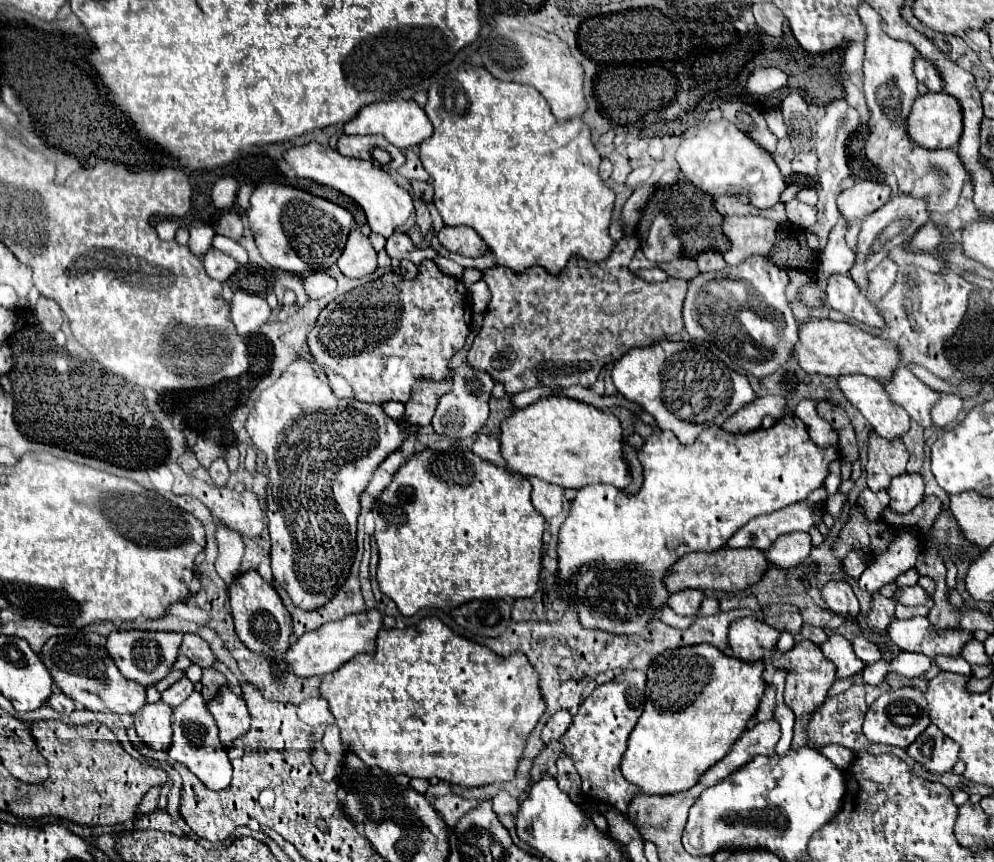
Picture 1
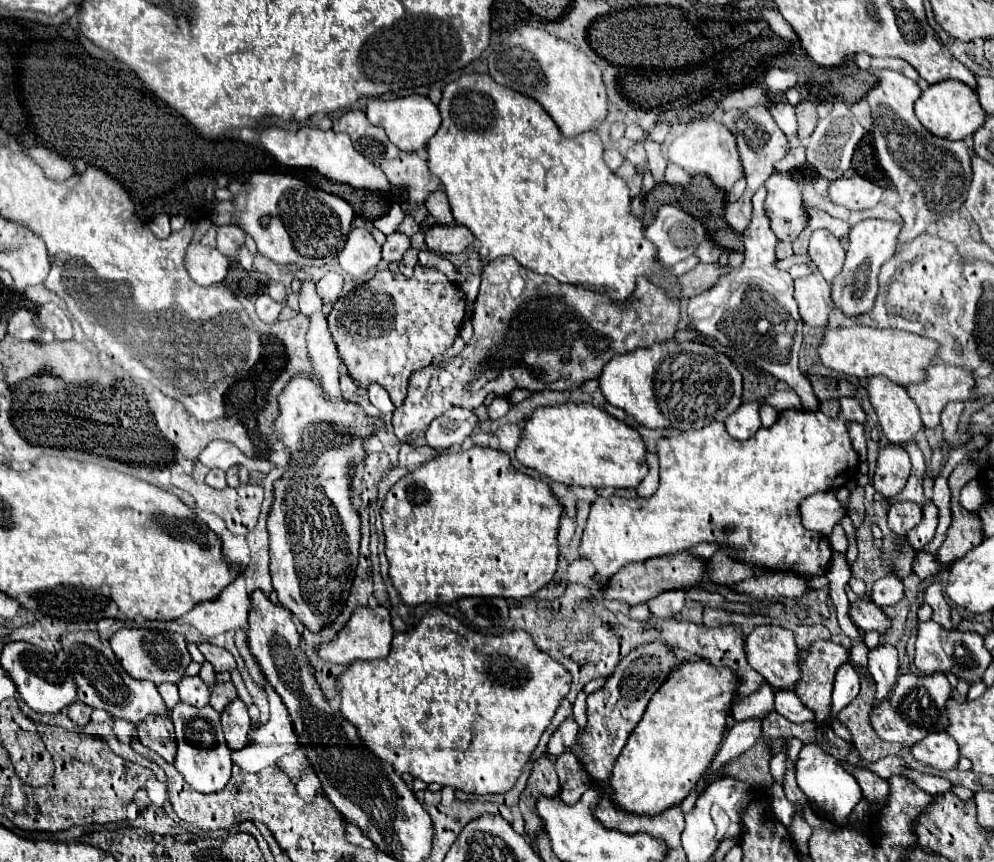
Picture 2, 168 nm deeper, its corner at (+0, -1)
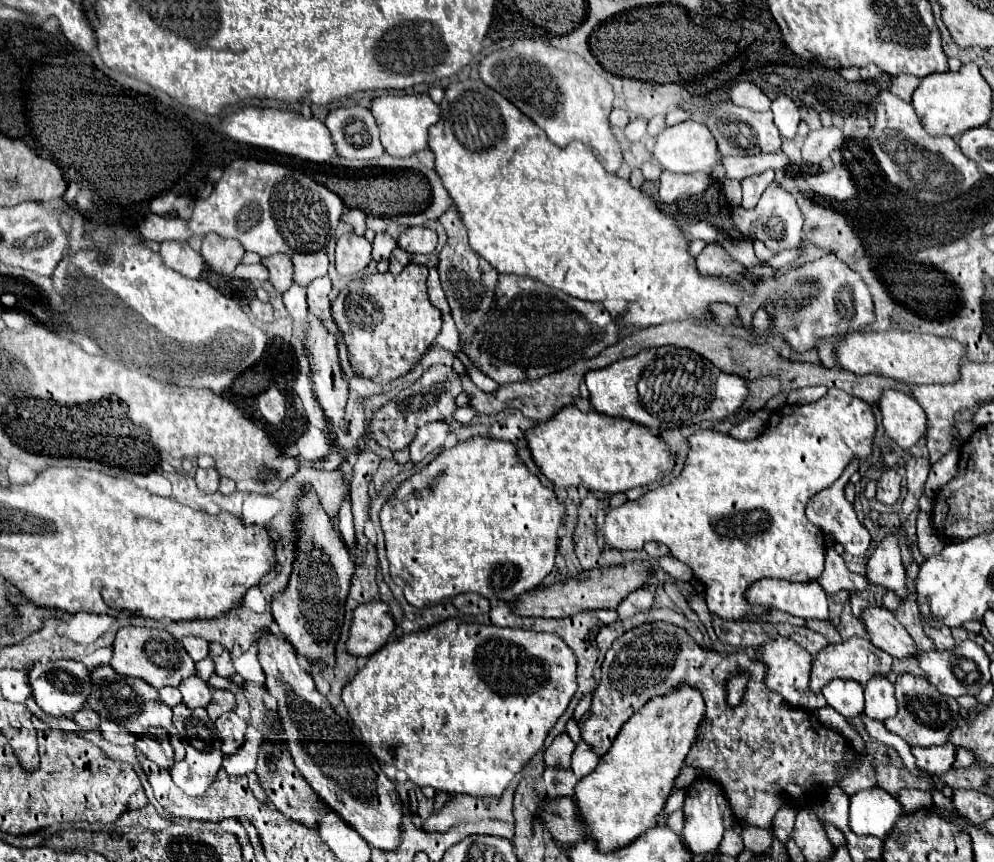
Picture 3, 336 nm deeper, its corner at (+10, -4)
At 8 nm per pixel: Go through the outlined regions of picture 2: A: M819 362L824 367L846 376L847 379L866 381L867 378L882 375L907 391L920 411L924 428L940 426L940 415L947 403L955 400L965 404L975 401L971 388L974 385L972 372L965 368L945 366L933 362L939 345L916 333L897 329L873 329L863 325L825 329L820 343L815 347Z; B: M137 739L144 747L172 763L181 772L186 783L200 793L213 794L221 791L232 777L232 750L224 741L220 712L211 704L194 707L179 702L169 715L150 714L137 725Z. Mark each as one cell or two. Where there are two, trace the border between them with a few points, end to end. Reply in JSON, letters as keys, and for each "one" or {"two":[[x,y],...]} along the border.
{"A":{"two":[[933,362],[923,371],[923,377],[919,381],[909,383],[904,388]]},"B":{"two":[[169,715],[176,746],[173,763]]}}

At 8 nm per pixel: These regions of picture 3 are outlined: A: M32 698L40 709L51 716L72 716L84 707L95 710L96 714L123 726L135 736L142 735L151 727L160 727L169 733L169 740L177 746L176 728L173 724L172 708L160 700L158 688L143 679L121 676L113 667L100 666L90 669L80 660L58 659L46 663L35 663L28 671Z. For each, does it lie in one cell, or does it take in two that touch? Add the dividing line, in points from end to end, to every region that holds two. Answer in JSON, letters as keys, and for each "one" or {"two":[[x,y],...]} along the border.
{"A":{"two":[[91,669],[91,692],[85,703],[87,705]]}}

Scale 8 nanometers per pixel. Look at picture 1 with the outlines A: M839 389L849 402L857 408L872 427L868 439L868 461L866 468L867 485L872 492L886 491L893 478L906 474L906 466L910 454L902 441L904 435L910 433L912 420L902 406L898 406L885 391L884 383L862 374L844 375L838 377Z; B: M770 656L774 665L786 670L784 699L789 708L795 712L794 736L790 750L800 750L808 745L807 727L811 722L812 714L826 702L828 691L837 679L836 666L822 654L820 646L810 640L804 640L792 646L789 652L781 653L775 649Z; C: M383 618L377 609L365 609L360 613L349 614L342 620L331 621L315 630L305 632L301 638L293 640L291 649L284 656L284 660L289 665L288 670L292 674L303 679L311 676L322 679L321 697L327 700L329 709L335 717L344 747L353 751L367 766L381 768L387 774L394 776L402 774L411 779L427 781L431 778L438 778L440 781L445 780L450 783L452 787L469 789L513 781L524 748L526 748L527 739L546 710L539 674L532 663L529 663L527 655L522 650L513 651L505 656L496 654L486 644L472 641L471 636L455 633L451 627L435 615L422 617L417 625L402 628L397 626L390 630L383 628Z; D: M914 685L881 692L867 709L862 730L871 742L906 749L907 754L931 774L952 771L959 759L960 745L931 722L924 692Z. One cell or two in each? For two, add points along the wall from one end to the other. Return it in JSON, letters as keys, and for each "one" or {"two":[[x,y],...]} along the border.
{"A":{"two":[[872,431],[886,439],[901,439]]},"B":"one","C":{"two":[[382,626],[376,636],[376,648],[372,653],[357,653],[321,678]]},"D":{"two":[[931,722],[918,736],[906,749]]}}

